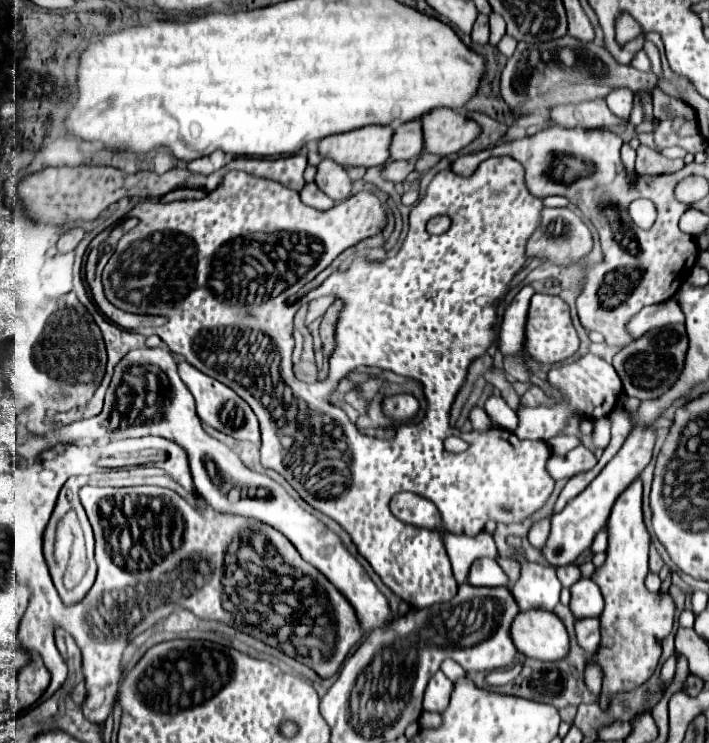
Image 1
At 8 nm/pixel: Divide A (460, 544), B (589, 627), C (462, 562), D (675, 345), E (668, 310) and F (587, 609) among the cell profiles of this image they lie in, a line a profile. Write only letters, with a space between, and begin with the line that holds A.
A C
B
D
E
F

